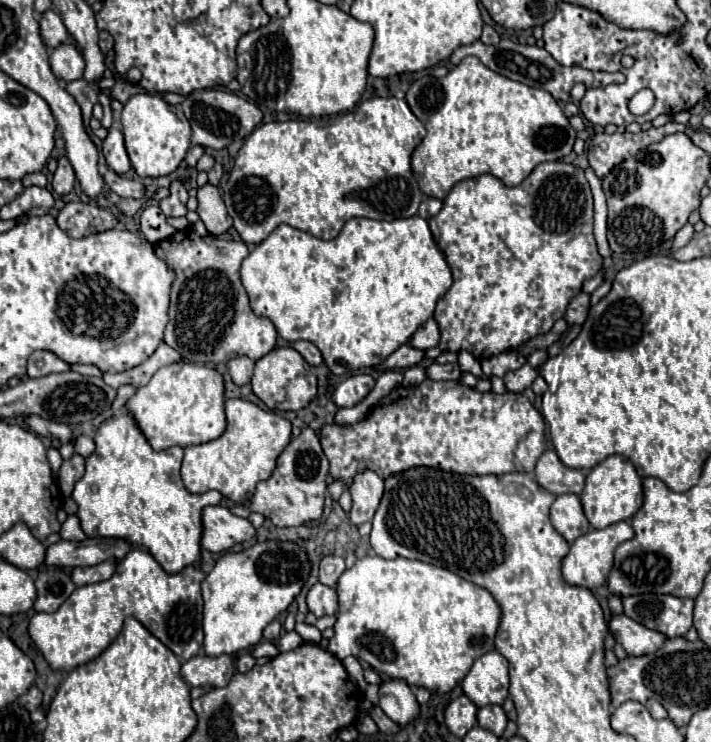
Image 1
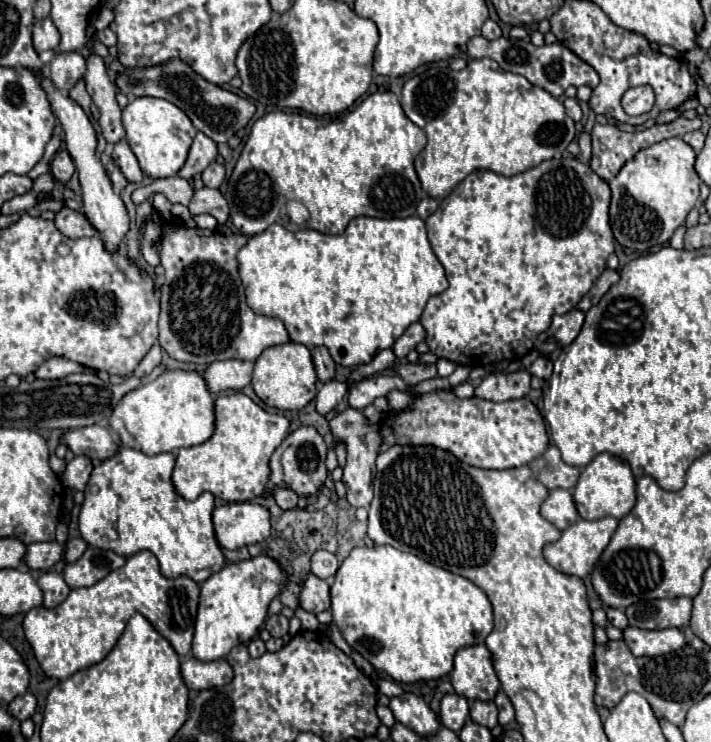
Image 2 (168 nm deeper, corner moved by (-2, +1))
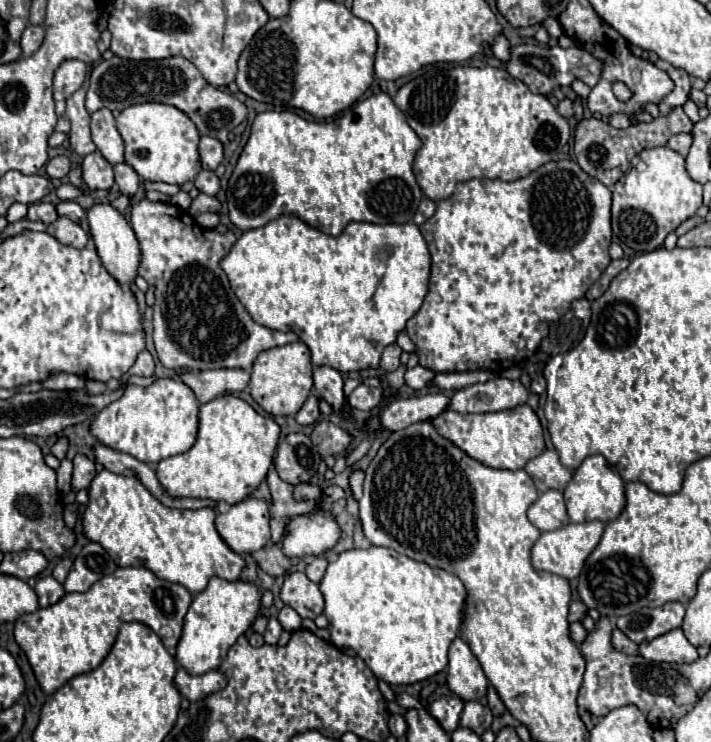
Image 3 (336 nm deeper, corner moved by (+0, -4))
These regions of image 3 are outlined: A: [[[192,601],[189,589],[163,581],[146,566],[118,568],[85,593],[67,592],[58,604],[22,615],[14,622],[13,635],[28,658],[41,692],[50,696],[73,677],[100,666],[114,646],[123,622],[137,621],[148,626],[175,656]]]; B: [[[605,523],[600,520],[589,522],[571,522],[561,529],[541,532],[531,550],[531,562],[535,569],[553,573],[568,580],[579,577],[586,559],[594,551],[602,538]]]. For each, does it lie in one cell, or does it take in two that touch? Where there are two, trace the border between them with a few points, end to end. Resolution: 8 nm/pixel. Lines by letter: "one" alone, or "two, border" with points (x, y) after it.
A: one
B: one

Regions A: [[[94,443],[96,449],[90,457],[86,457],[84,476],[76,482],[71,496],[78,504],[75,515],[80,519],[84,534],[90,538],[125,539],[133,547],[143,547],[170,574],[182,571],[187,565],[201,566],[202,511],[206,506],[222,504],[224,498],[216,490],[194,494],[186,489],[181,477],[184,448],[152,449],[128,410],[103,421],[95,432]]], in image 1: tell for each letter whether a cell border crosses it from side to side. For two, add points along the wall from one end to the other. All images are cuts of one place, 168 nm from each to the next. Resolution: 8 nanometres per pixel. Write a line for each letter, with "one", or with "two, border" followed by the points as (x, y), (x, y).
A: one

